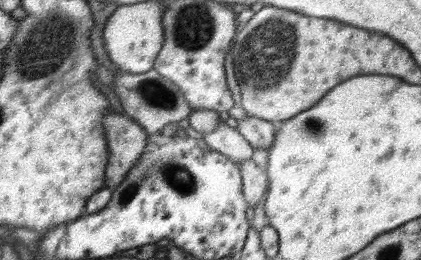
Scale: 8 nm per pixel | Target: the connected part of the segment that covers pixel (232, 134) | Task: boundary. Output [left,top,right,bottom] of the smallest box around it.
[202,121,254,164]

